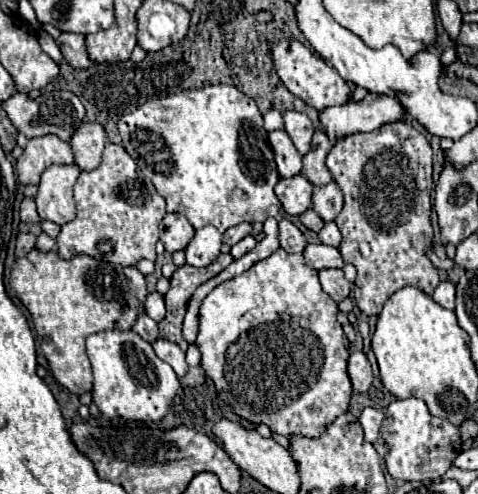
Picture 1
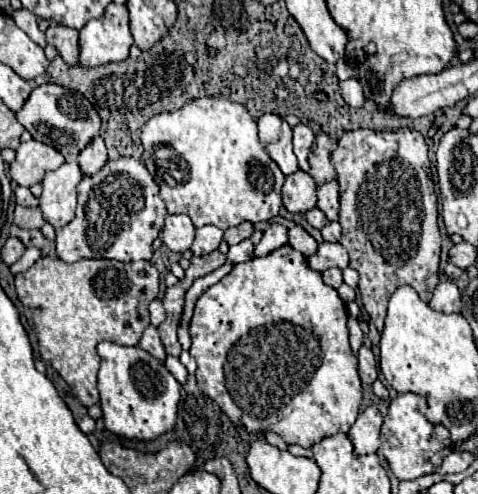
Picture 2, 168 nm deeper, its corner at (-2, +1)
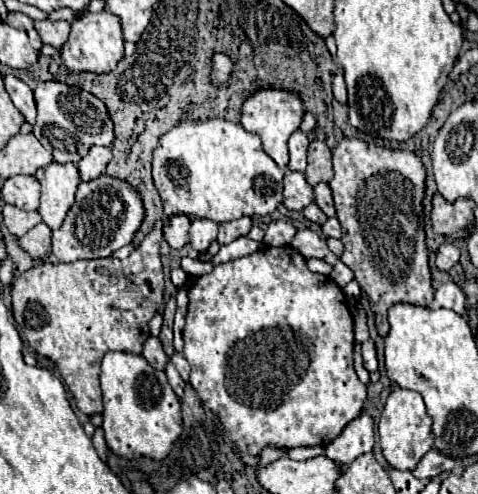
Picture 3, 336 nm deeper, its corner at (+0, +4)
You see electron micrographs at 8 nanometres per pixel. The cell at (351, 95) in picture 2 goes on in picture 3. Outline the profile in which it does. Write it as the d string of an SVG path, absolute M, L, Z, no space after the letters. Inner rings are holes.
M337 72L335 78L333 78L333 94L341 104L347 104L347 86L345 86L341 72Z

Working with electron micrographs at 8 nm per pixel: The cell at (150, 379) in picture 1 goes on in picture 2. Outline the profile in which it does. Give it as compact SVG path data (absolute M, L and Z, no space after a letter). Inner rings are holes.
M101 341L97 345L97 355L101 357L101 409L105 427L111 433L127 439L155 439L175 427L181 385L159 359L137 345L127 347L113 341Z

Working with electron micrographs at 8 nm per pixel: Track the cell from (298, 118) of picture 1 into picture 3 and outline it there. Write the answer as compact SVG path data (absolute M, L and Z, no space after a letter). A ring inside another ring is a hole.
M297 130L295 134L291 134L289 138L289 170L295 172L303 172L307 166L307 146L309 146L309 138Z

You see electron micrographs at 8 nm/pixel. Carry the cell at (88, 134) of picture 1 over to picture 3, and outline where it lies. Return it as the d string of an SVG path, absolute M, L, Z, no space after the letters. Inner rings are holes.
M93 146L93 148L89 150L89 154L77 164L79 174L81 174L81 180L89 182L89 180L99 178L99 176L105 172L109 160L111 160L111 148Z

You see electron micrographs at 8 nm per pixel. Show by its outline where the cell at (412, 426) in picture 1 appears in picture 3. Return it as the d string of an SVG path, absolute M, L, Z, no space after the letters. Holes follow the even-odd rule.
M395 388L389 394L379 418L379 444L385 460L397 470L411 470L411 466L417 466L419 458L423 458L423 454L433 448L433 440L435 436L431 434L431 418L425 412L421 394L405 388Z

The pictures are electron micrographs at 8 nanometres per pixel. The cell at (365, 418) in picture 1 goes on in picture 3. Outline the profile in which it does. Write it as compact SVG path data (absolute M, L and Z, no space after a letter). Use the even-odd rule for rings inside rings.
M363 412L359 418L349 422L333 442L327 444L325 454L327 458L339 464L351 464L357 456L371 452L373 444L375 444L373 418Z

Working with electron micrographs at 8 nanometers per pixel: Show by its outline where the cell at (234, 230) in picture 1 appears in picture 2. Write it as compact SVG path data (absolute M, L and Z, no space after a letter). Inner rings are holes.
M239 223L239 225L235 225L235 227L229 227L227 231L225 231L225 241L229 243L229 245L235 245L235 243L241 243L243 239L247 239L247 237L251 237L251 233L253 233L253 223Z

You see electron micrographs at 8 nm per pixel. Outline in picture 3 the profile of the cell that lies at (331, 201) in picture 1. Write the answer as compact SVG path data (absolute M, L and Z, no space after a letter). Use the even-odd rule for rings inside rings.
M321 182L315 186L315 204L327 214L327 216L335 216L335 206L333 206L333 198L331 198L331 188L329 184Z

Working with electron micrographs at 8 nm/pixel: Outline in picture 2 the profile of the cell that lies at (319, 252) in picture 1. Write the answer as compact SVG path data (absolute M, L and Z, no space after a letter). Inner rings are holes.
M321 243L317 253L311 255L307 261L309 267L315 271L325 271L331 267L345 269L349 265L349 255L341 243Z

